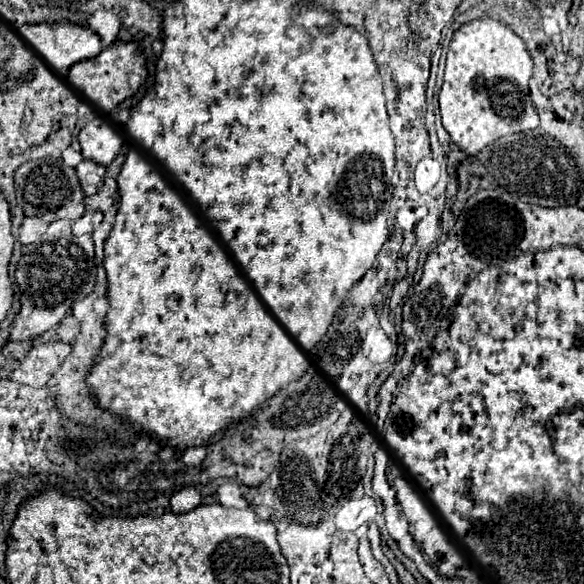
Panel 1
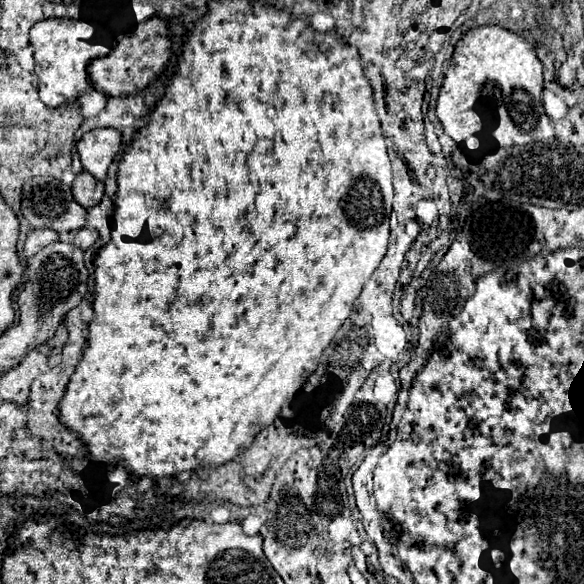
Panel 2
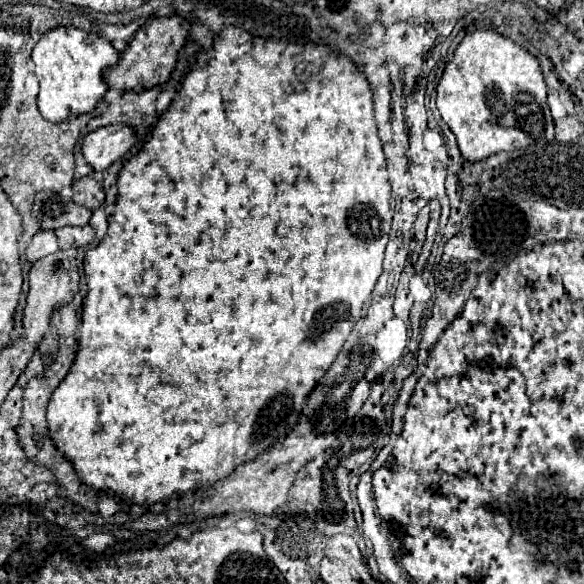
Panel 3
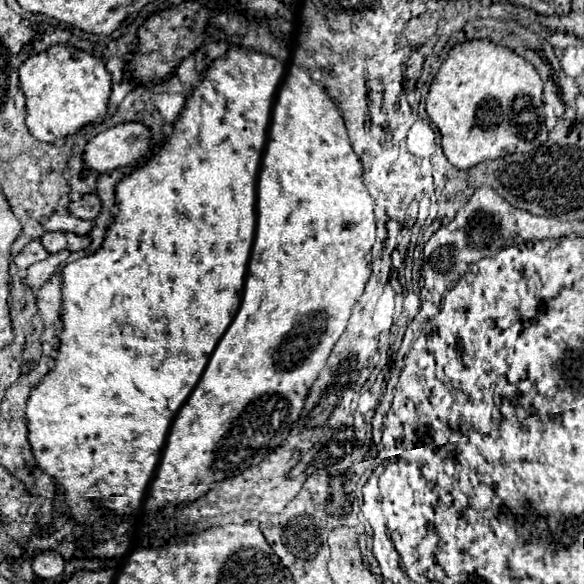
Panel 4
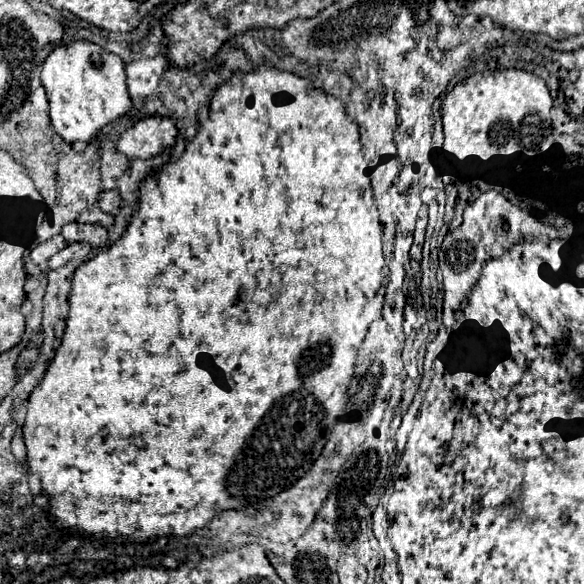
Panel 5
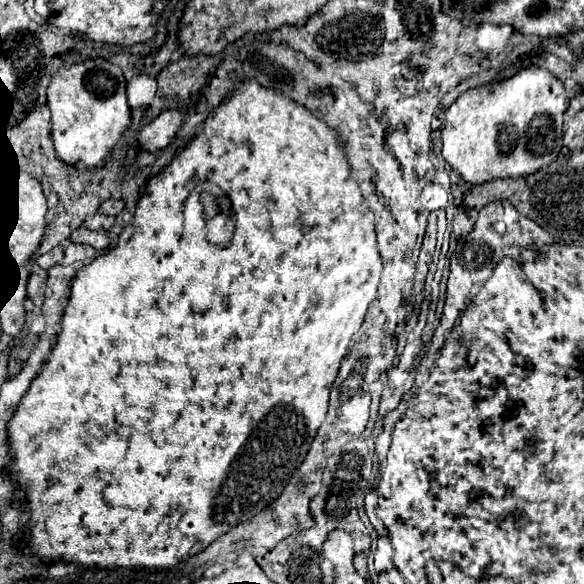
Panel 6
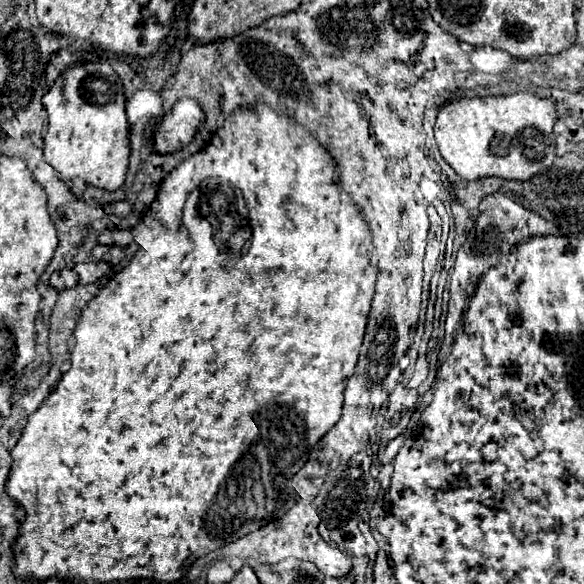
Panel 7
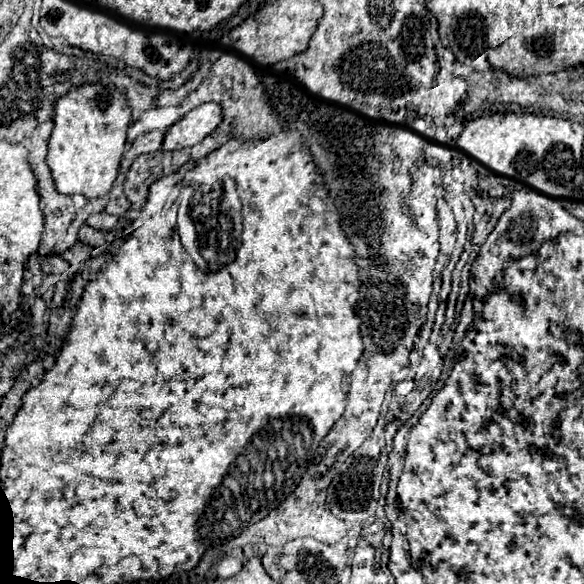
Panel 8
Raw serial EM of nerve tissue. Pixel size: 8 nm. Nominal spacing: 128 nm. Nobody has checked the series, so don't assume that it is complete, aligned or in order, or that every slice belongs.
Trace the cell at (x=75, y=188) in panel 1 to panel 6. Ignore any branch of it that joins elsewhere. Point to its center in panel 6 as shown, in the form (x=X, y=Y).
(x=98, y=222)

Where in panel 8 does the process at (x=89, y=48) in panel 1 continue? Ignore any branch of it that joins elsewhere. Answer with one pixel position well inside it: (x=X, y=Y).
(x=86, y=149)

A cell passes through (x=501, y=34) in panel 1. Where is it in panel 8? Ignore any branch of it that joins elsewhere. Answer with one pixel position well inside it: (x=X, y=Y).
(x=542, y=156)

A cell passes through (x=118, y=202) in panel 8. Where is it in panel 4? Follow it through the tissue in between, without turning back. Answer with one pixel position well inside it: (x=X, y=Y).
(x=89, y=207)

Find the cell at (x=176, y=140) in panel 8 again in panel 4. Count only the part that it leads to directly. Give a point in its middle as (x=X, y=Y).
(x=119, y=147)

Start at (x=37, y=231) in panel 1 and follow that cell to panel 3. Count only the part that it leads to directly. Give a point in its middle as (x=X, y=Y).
(x=45, y=243)

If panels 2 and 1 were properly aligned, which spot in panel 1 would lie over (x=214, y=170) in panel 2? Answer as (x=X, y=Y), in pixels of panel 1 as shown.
(x=194, y=176)

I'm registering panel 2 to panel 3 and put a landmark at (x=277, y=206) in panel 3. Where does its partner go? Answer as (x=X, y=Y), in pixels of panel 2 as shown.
(x=277, y=217)

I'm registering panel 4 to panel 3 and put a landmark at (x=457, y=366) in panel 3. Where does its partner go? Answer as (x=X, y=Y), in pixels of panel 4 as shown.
(x=434, y=358)

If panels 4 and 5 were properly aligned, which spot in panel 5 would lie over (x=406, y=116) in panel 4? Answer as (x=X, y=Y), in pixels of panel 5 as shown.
(x=422, y=117)

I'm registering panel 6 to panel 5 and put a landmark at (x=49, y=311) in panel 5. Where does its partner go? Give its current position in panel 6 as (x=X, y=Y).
(x=49, y=307)

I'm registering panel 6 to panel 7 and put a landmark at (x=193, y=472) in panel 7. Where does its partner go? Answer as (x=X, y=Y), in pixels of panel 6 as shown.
(x=190, y=479)

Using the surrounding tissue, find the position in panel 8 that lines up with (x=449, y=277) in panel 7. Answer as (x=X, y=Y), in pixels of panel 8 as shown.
(x=463, y=267)

